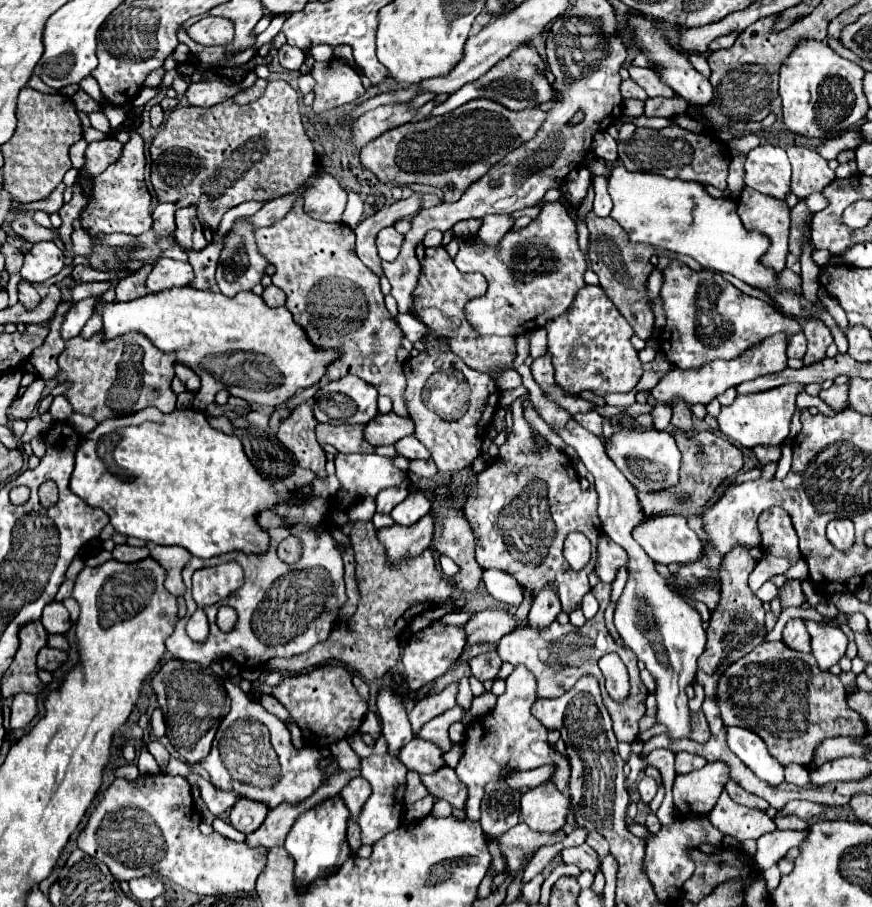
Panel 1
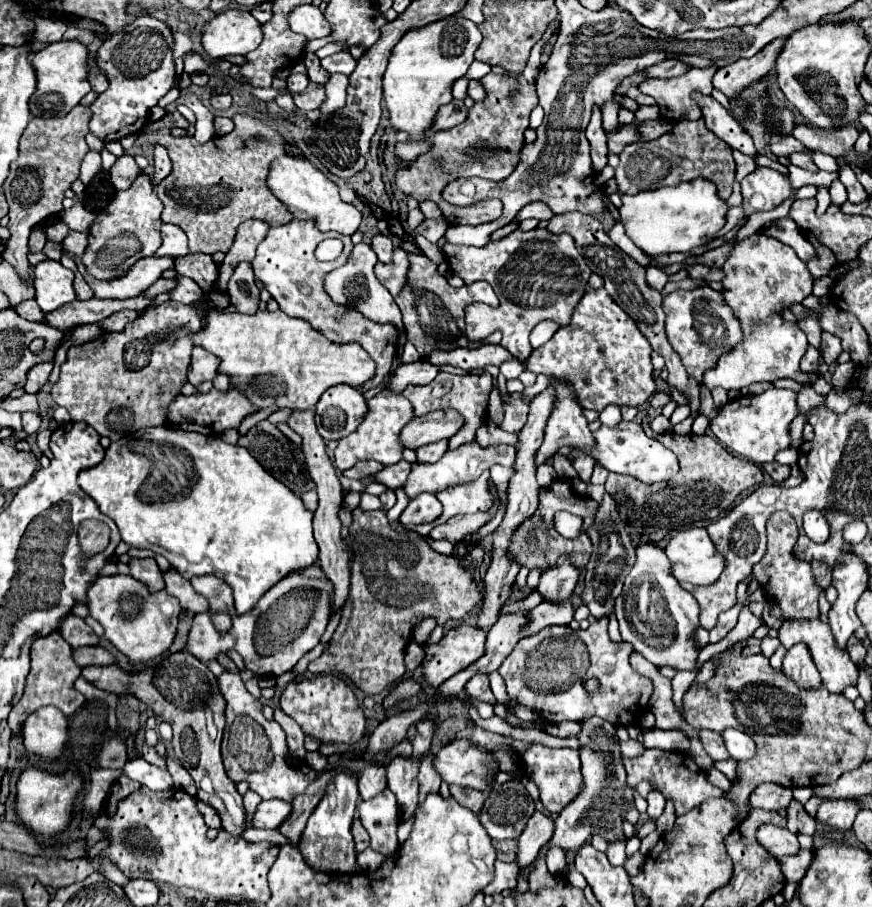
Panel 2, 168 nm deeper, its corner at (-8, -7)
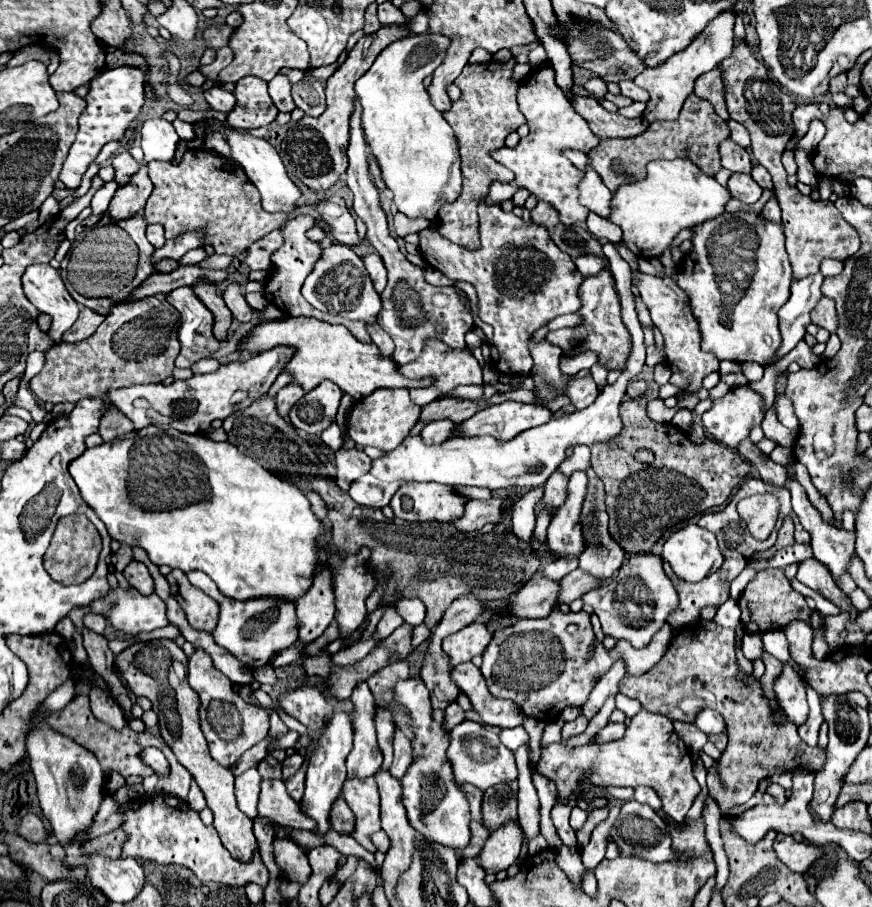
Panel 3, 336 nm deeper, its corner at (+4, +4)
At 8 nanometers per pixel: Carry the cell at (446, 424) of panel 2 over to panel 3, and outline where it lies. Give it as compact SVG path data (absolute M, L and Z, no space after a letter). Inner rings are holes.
M436 398L422 406L418 422L434 422L444 418L452 422L464 422L486 406L488 406L488 400L482 400L480 404L476 404L466 398Z

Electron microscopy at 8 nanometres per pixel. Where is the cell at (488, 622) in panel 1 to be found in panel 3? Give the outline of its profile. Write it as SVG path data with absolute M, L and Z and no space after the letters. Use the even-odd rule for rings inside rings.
M574 570L570 574L566 574L564 578L560 578L560 590L558 590L558 604L570 604L572 600L580 598L584 592L598 588L596 580L592 580L592 576L588 576L586 572Z

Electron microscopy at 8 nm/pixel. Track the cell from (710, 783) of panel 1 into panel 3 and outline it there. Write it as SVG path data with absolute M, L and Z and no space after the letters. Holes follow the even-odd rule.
M642 708L630 726L626 728L624 738L608 744L584 744L568 748L564 742L554 742L542 748L542 756L536 764L536 772L552 780L558 788L558 796L566 802L578 800L590 786L652 786L662 800L664 812L682 822L692 802L700 794L700 784L692 774L692 756L688 746L676 736L672 720L662 714L648 712ZM590 774L582 784L582 776Z

